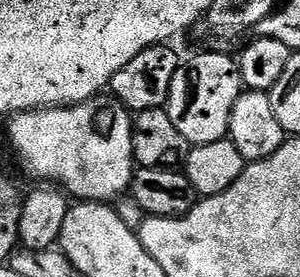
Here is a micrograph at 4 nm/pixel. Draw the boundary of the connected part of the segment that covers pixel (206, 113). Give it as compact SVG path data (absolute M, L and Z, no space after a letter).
M207 51L180 66L177 77L173 77L173 89L169 89L165 110L169 113L169 121L173 121L187 143L197 147L209 145L228 138L229 117L233 105L237 105L237 97L244 90L238 62L219 51Z

